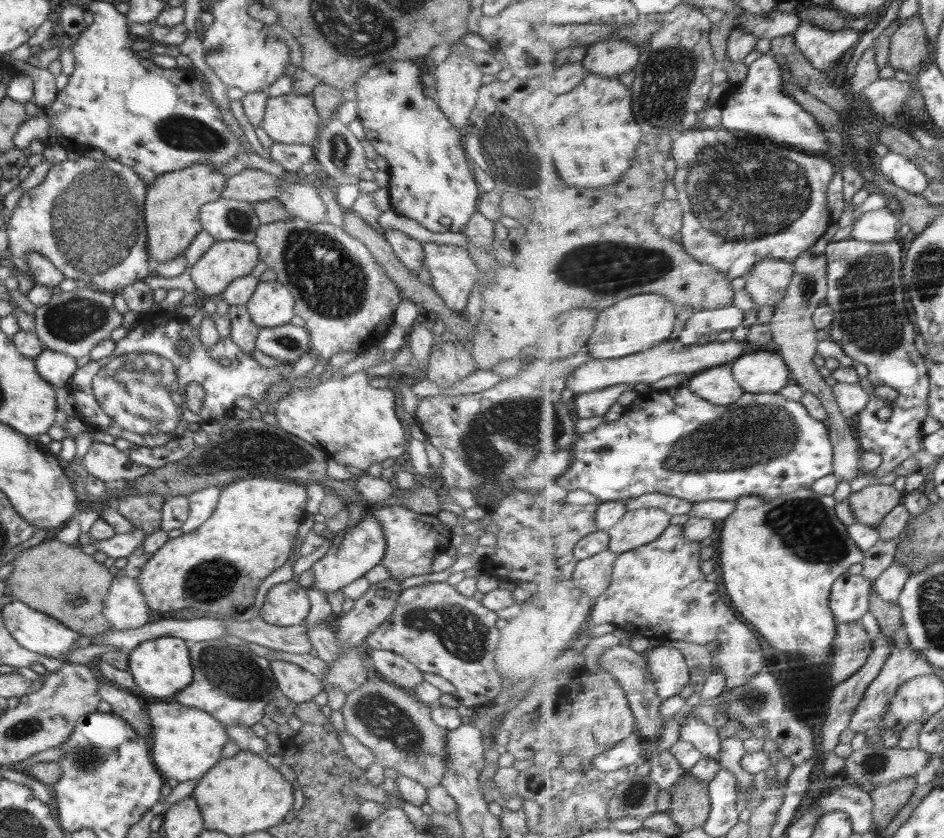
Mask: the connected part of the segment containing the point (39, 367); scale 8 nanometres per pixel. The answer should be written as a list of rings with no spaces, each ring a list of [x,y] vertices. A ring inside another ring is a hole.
[[[44,348],[34,359],[37,373],[53,386],[53,389],[68,387],[68,382],[77,369],[76,360],[63,352]]]

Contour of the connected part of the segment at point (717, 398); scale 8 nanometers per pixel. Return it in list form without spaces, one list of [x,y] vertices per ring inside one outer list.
[[[732,364],[720,365],[692,375],[688,386],[699,394],[702,400],[708,399],[722,406],[738,402],[747,393],[736,380]]]

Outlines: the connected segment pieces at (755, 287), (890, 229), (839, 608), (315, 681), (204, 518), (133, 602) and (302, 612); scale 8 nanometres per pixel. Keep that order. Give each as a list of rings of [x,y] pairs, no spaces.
[[[762,259],[747,276],[746,290],[760,305],[776,306],[787,297],[796,276],[793,261]]]
[[[883,208],[859,215],[851,233],[852,238],[866,242],[890,242],[898,236],[900,213]]]
[[[844,573],[835,582],[831,594],[831,607],[837,624],[861,622],[862,617],[871,612],[871,594],[874,581],[866,575]]]
[[[271,660],[269,665],[275,676],[279,693],[287,696],[292,702],[300,704],[312,701],[324,690],[321,679],[297,664],[283,660]]]
[[[210,486],[187,496],[189,514],[188,519],[180,528],[183,533],[192,533],[208,521],[208,518],[214,514],[216,504],[220,499],[220,492],[219,488]]]
[[[126,575],[112,579],[102,613],[114,629],[138,628],[154,621],[137,579]]]
[[[297,578],[276,583],[268,590],[259,617],[274,626],[303,625],[310,611],[307,589]]]

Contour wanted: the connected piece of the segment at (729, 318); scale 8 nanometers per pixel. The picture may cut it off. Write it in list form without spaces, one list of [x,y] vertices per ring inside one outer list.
[[[730,305],[728,308],[720,307],[712,314],[708,309],[704,309],[704,312],[698,311],[696,316],[682,326],[683,331],[678,340],[687,345],[696,345],[702,336],[718,335],[724,330],[734,331],[744,324],[744,320],[746,320],[746,311],[736,305]]]

